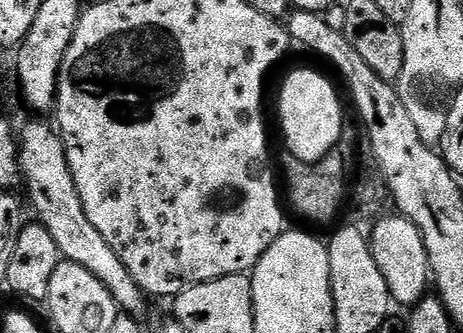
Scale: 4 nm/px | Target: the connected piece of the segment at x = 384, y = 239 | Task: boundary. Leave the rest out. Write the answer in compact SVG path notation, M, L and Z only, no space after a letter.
M384 214L371 225L370 243L374 262L382 270L382 278L386 278L386 286L390 290L393 301L400 304L405 310L417 306L425 299L425 292L432 278L429 270L429 256L426 254L425 243L422 241L421 232L414 226L407 216Z

